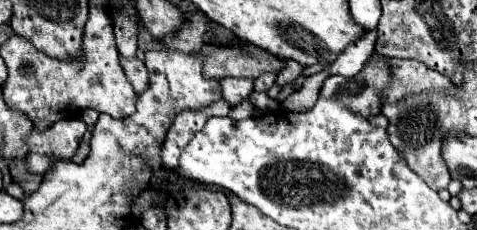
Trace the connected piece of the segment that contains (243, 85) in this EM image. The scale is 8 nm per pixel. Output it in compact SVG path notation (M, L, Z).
M222 79L220 85L222 85L224 99L234 107L252 93L254 81L252 79Z

